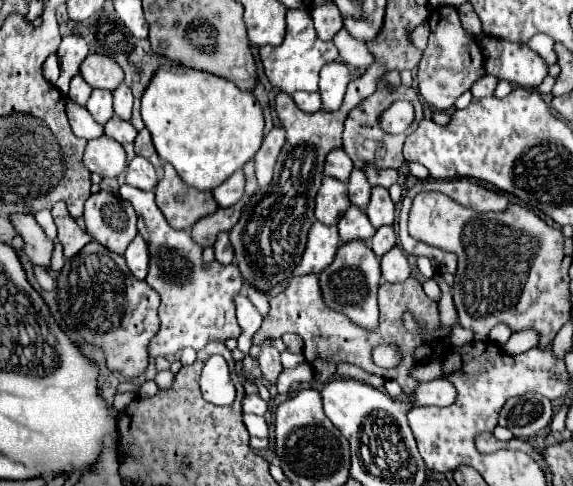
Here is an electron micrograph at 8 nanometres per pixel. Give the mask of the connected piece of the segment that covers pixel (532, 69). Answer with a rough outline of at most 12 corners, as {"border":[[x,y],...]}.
{"border":[[481,36],[485,72],[537,88],[547,64],[527,44]]}

